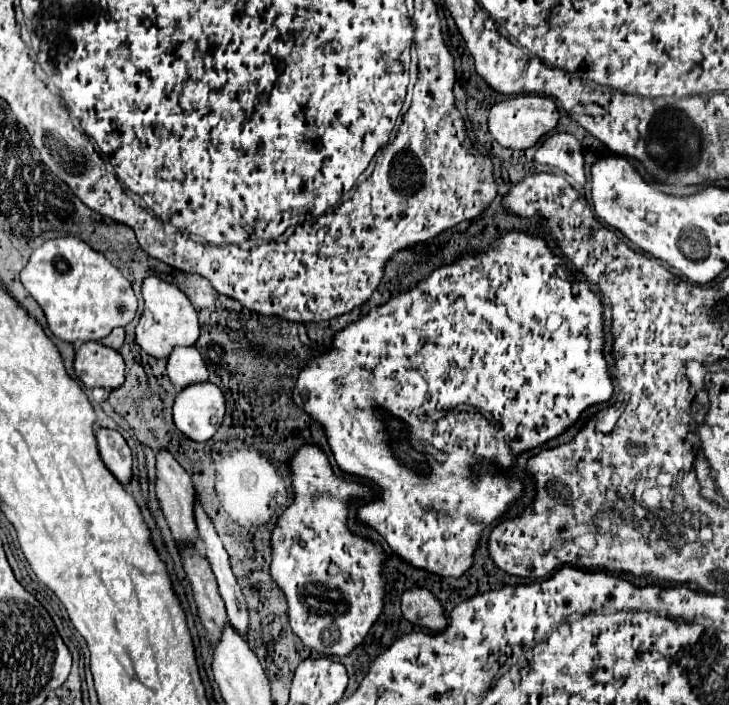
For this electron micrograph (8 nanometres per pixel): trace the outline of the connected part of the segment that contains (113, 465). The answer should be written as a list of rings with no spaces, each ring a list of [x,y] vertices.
[[[101,428],[97,432],[97,444],[105,466],[115,474],[121,484],[129,484],[133,478],[133,456],[123,436],[115,430]]]

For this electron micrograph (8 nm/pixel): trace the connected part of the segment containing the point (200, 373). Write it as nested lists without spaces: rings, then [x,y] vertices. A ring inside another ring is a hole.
[[[177,346],[167,360],[167,374],[177,390],[209,380],[205,362],[195,348]]]

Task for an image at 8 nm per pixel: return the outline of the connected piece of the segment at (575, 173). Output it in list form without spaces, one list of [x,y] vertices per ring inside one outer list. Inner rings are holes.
[[[551,134],[537,150],[535,162],[559,168],[575,182],[585,184],[583,146],[573,134]]]

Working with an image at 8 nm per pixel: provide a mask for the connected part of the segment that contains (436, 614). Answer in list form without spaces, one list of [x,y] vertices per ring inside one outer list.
[[[413,588],[405,592],[401,598],[401,610],[409,622],[429,628],[433,632],[443,630],[447,624],[439,600],[425,588]]]

